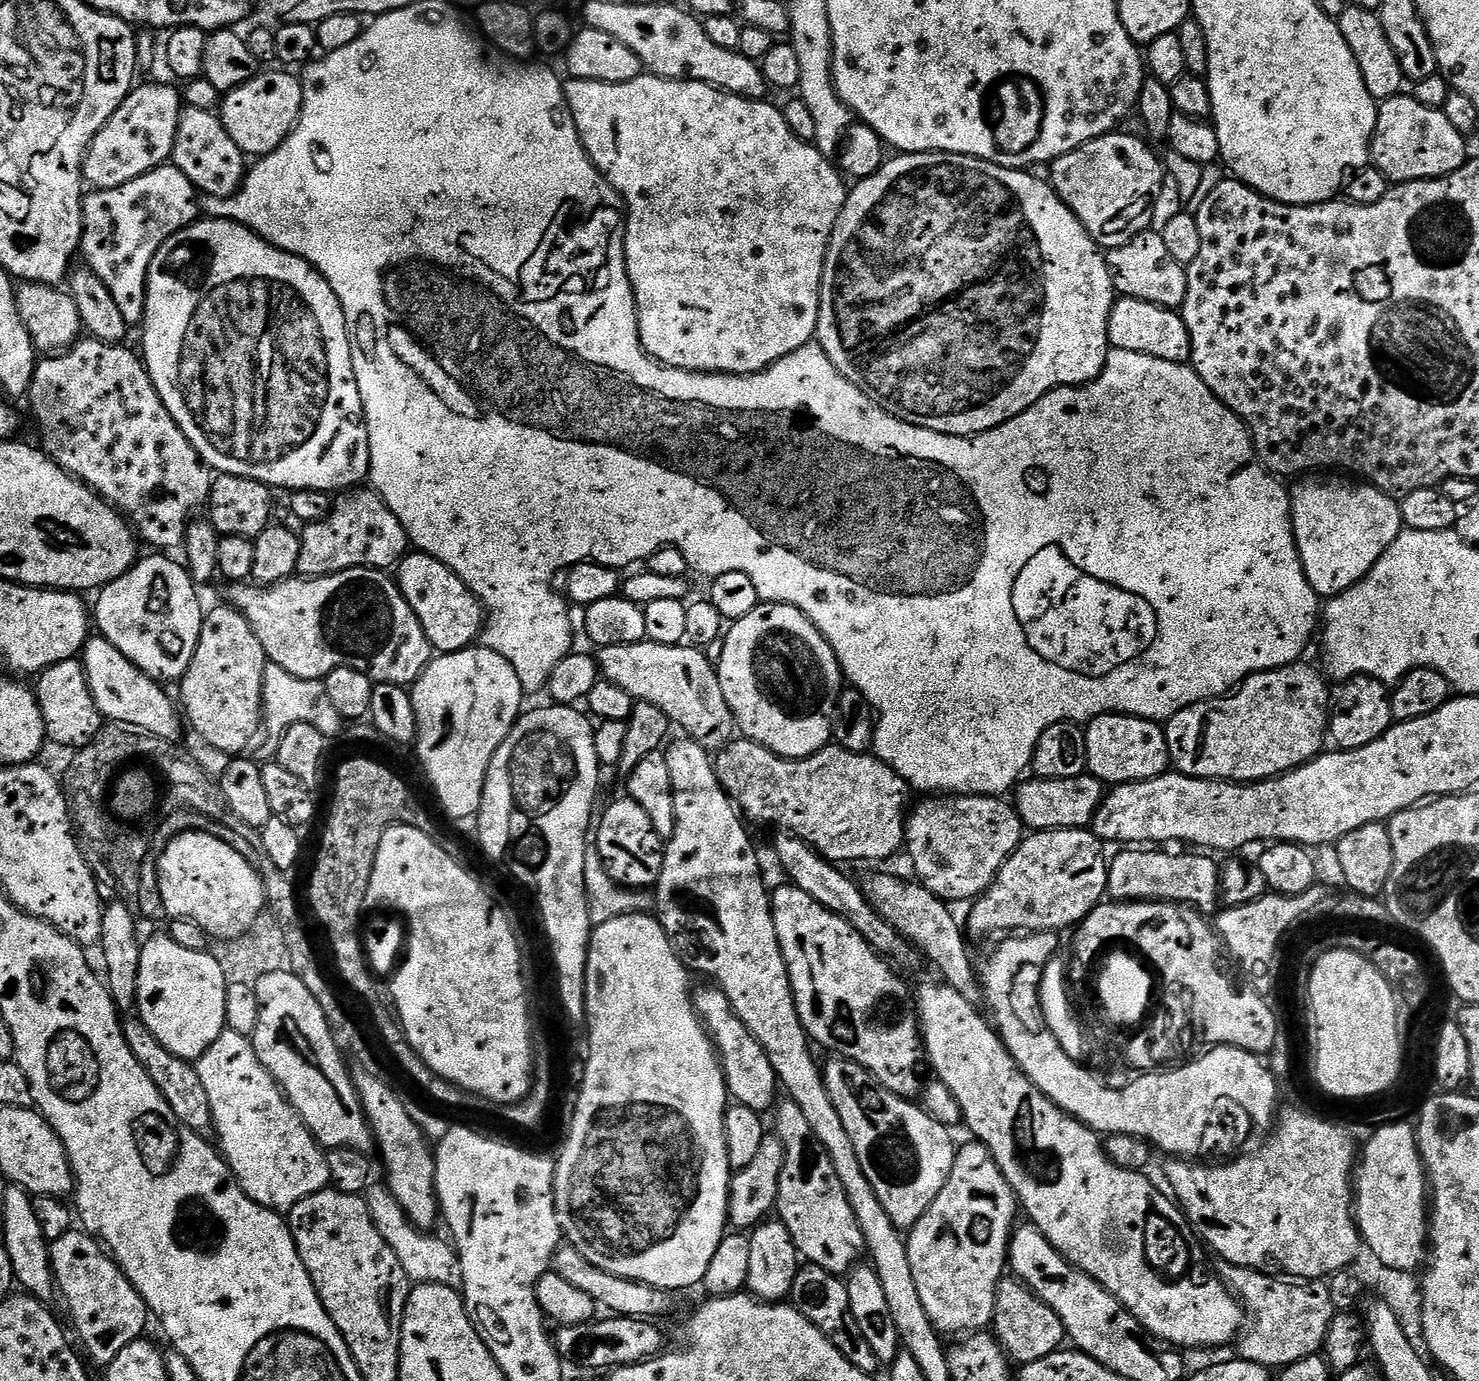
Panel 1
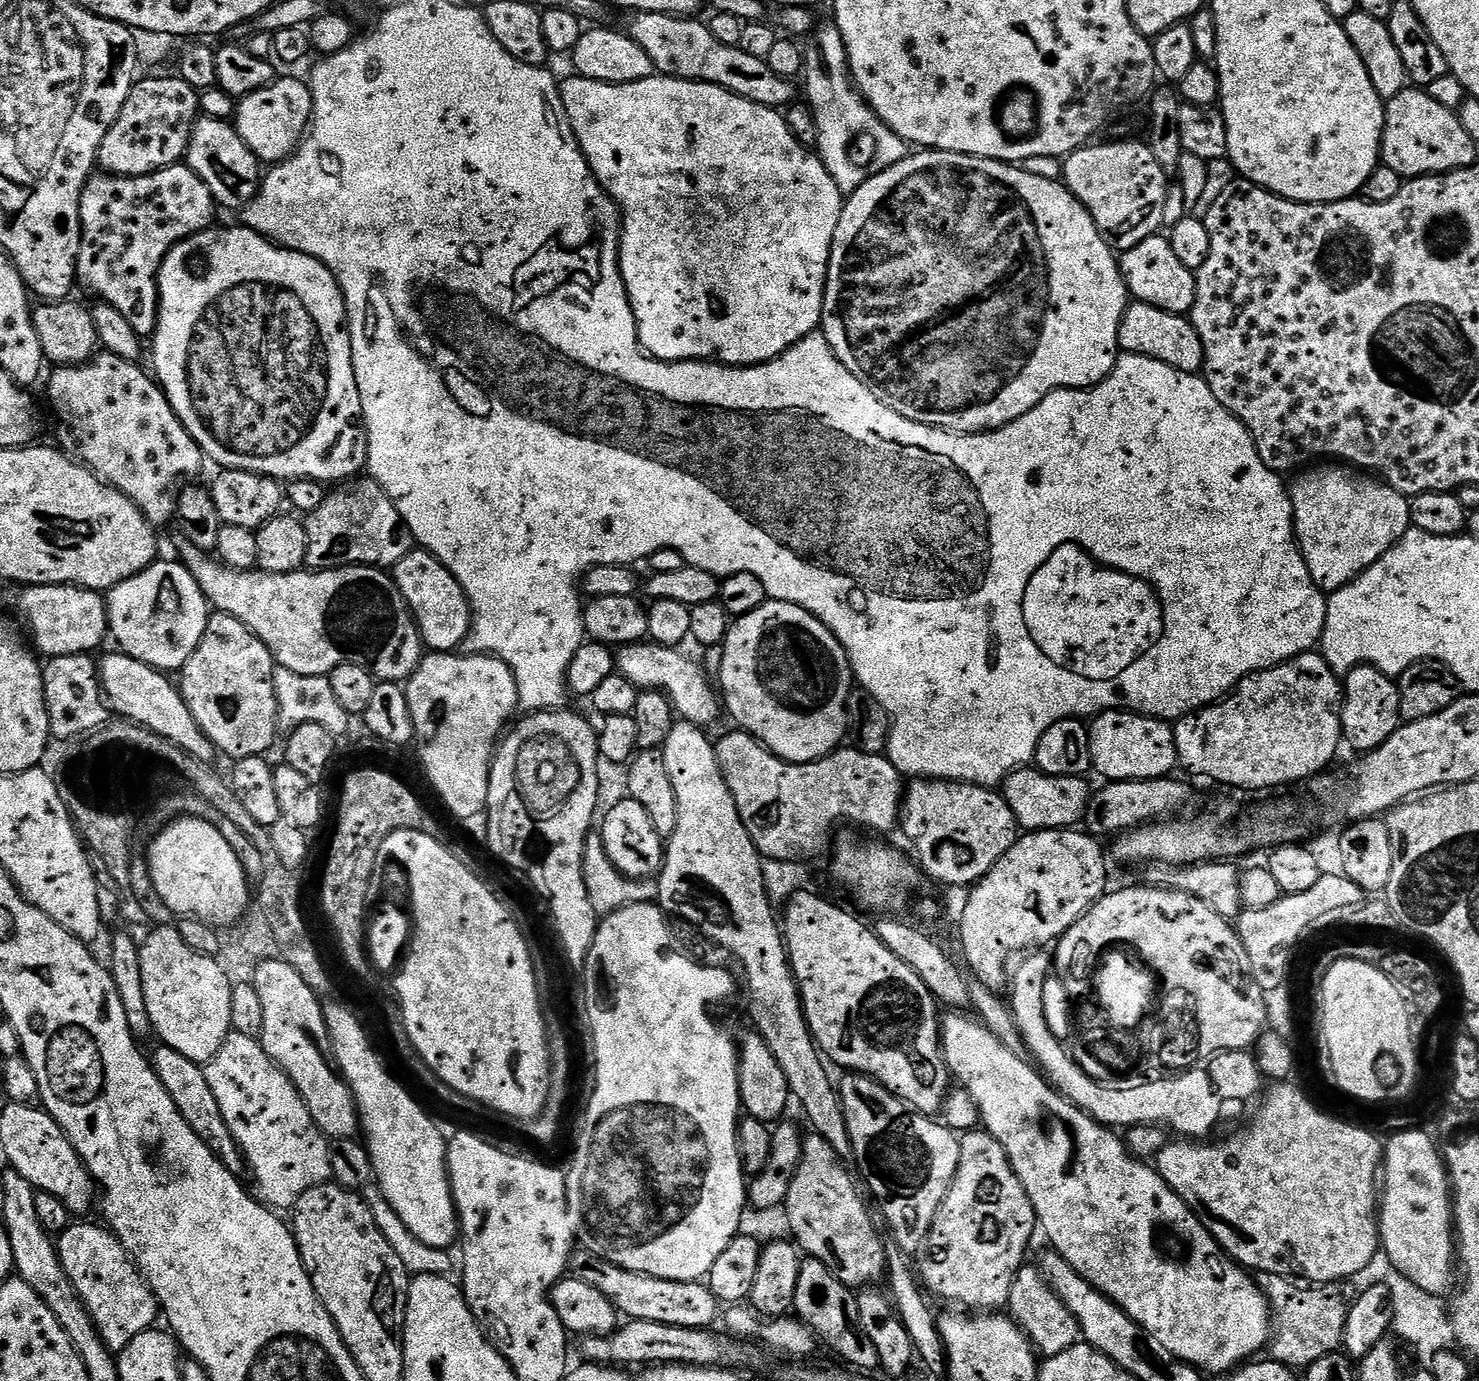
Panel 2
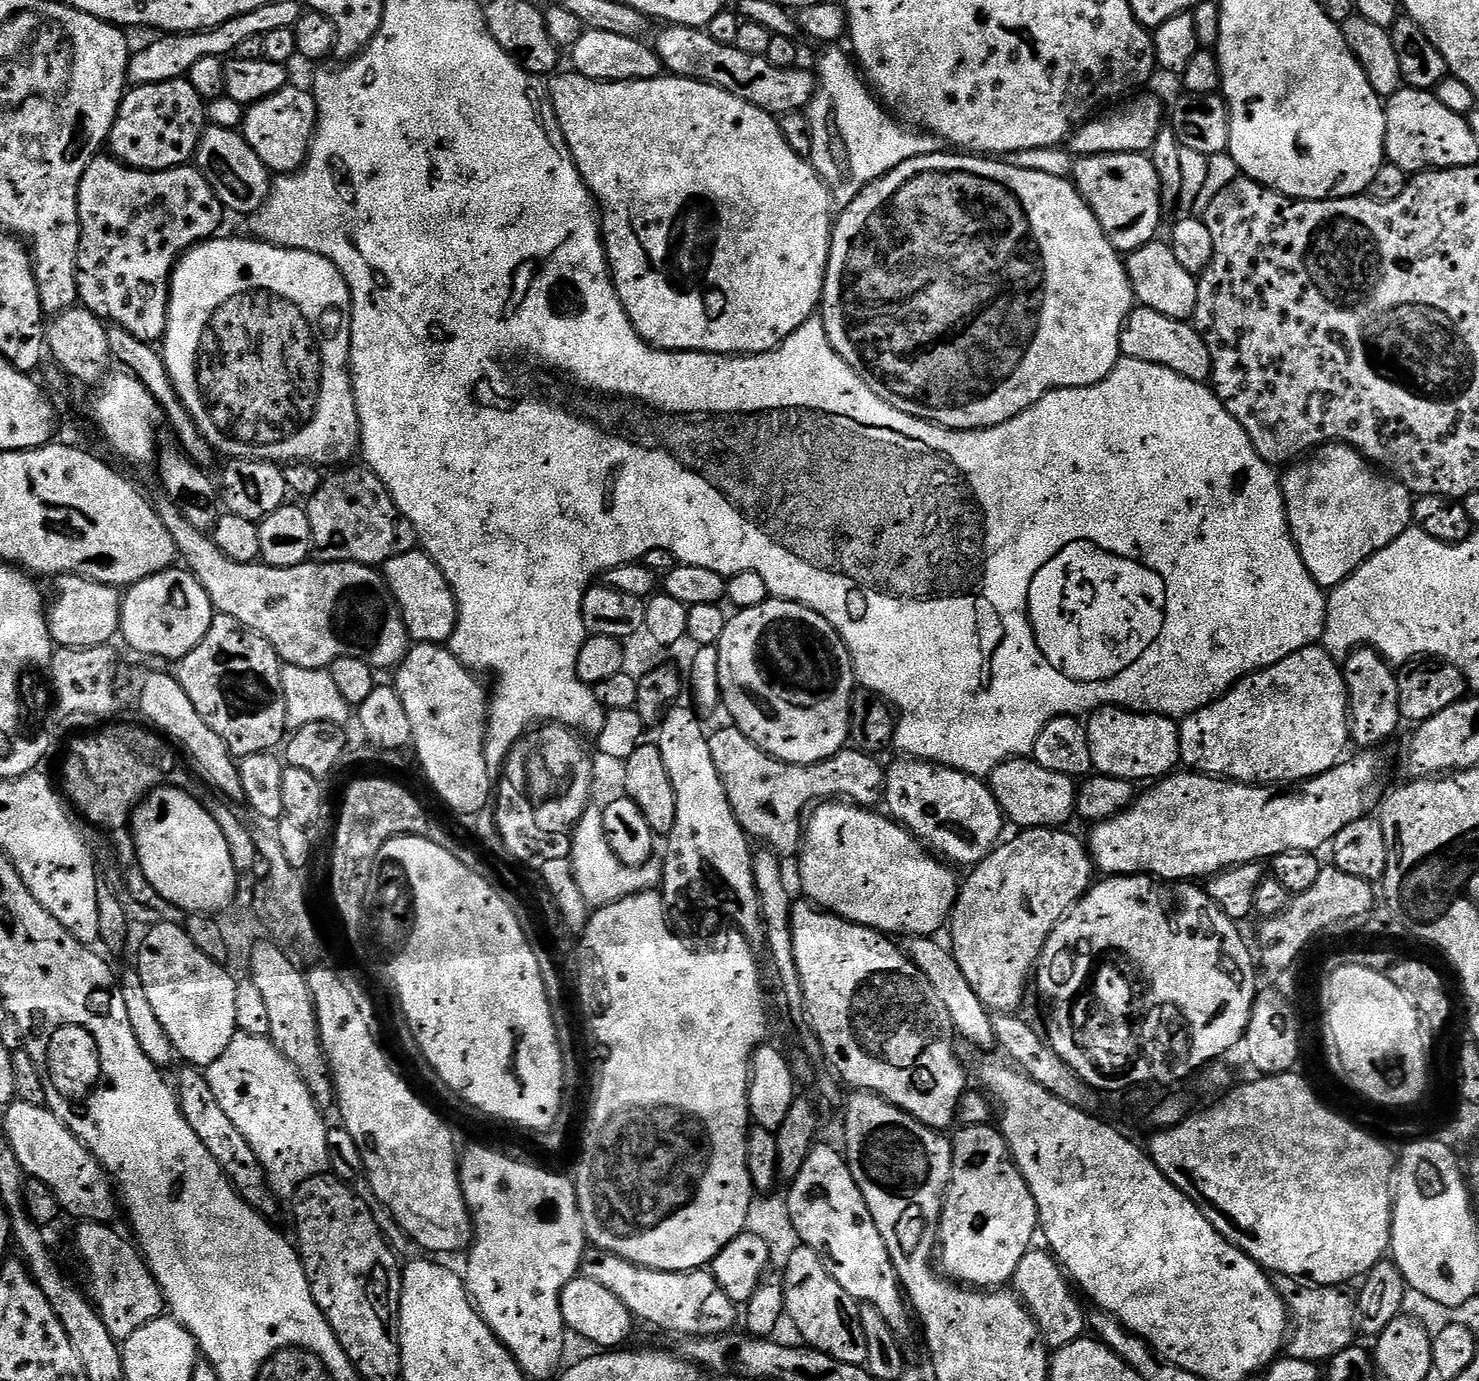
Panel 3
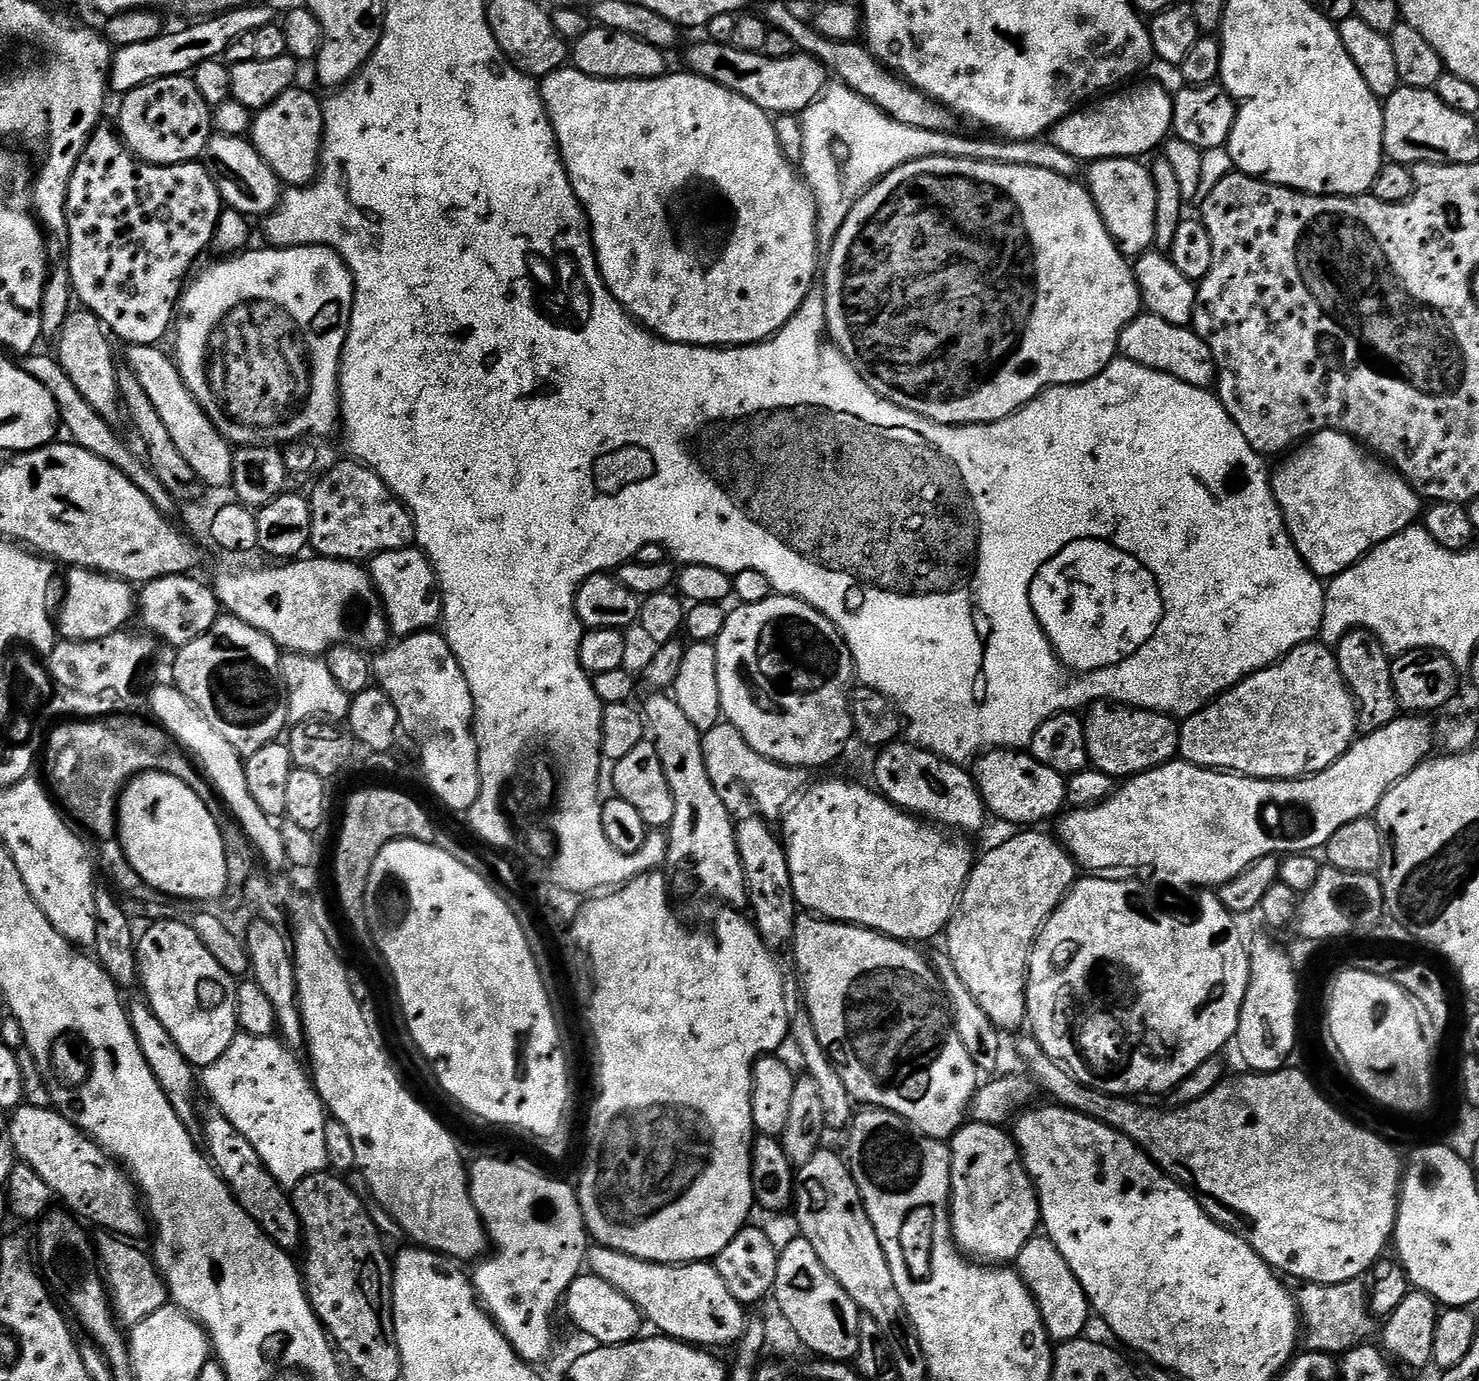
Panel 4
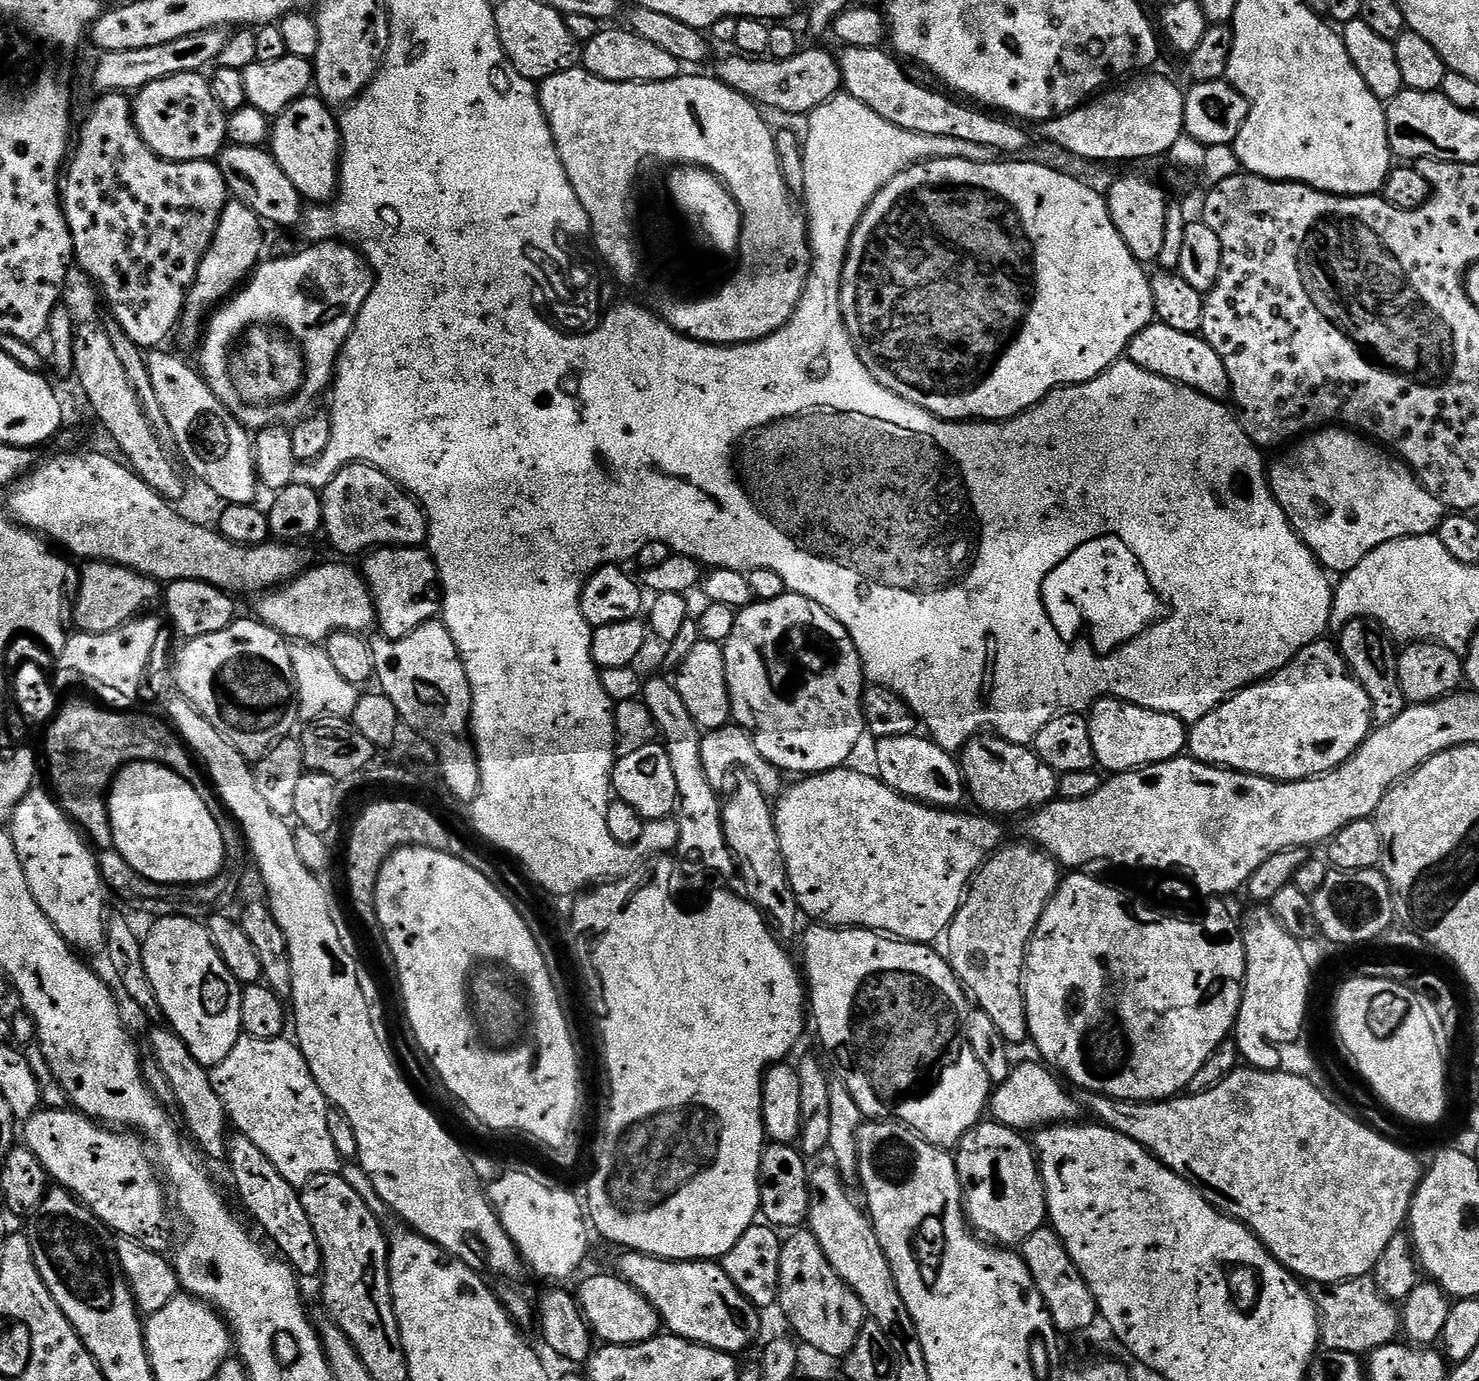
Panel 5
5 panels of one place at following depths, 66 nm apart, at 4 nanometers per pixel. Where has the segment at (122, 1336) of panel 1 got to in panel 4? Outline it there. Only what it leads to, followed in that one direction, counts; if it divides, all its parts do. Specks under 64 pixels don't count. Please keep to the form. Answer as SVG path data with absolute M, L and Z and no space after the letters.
M115 1234L101 1236L104 1237L98 1240L98 1260L102 1265L110 1299L121 1325L131 1326L142 1322L147 1316L154 1314L169 1303L168 1286L149 1253L147 1256L142 1249L132 1245L135 1243Z

